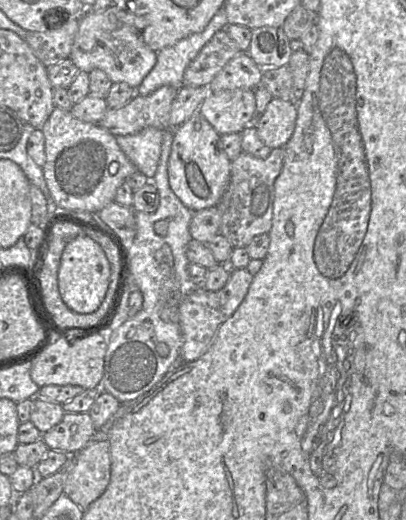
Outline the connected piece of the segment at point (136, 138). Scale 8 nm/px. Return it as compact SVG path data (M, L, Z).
M146 127L136 134L116 135L116 141L138 171L153 178L160 159L164 130Z

